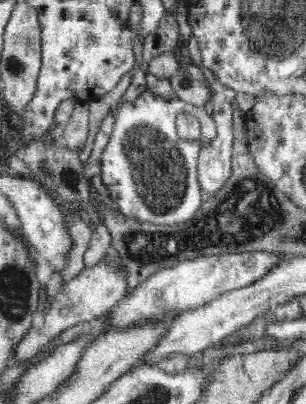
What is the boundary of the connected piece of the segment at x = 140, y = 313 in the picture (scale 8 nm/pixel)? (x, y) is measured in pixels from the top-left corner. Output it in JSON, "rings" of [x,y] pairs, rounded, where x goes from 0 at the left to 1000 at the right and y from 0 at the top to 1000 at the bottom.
{"rings":[[[765,619],[742,629],[716,629],[696,634],[657,634],[637,641],[611,641],[582,651],[562,663],[516,671],[507,681],[480,688],[474,698],[461,698],[441,715],[415,718],[405,738],[350,772],[350,804],[337,822],[350,822],[356,812],[376,812],[382,804],[418,804],[438,797],[471,795],[484,785],[526,775],[533,765],[644,765],[663,752],[690,748],[709,733],[771,720],[775,715],[814,710],[820,703],[840,700],[863,691],[879,673],[912,661],[931,634],[905,634],[892,624],[788,624],[771,626]]]}

